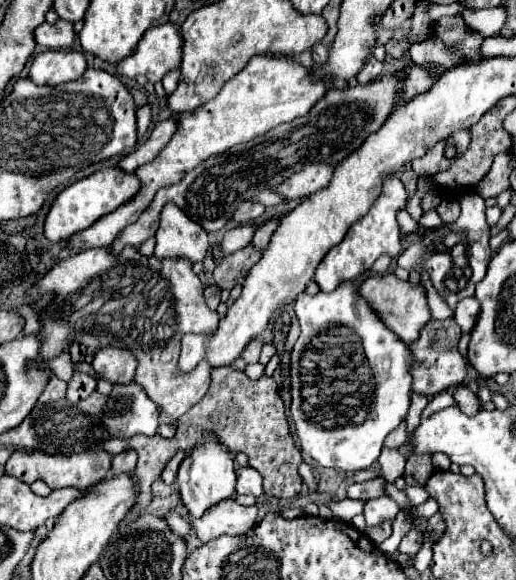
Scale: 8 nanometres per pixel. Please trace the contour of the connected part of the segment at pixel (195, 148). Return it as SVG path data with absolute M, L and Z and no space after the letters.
M254 56L242 72L226 82L226 86L218 96L214 96L214 100L208 100L206 104L202 104L202 108L196 108L194 112L178 114L178 132L174 132L170 144L166 144L166 148L162 148L162 152L152 162L136 168L136 176L142 180L140 192L122 208L102 216L102 220L92 224L92 228L86 228L84 232L72 236L72 250L82 252L88 248L110 246L122 228L138 220L138 216L148 208L160 188L176 184L184 178L186 172L190 172L194 166L210 156L216 156L236 144L262 136L278 124L290 122L298 116L306 116L306 112L310 112L310 108L314 108L314 104L322 100L324 94L326 84L312 80L310 70L296 60L284 56Z

